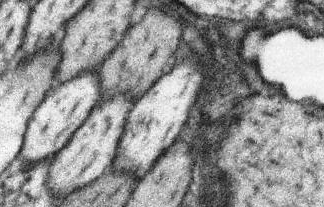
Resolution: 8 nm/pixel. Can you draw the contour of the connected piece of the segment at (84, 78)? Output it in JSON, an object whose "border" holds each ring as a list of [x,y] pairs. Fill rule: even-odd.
{"border":[[[98,69],[78,75],[67,83],[59,84],[53,90],[53,94],[44,99],[33,115],[31,124],[28,127],[25,143],[23,146],[23,158],[36,163],[58,155],[72,139],[76,131],[87,122],[91,112],[100,104],[100,78]]]}

